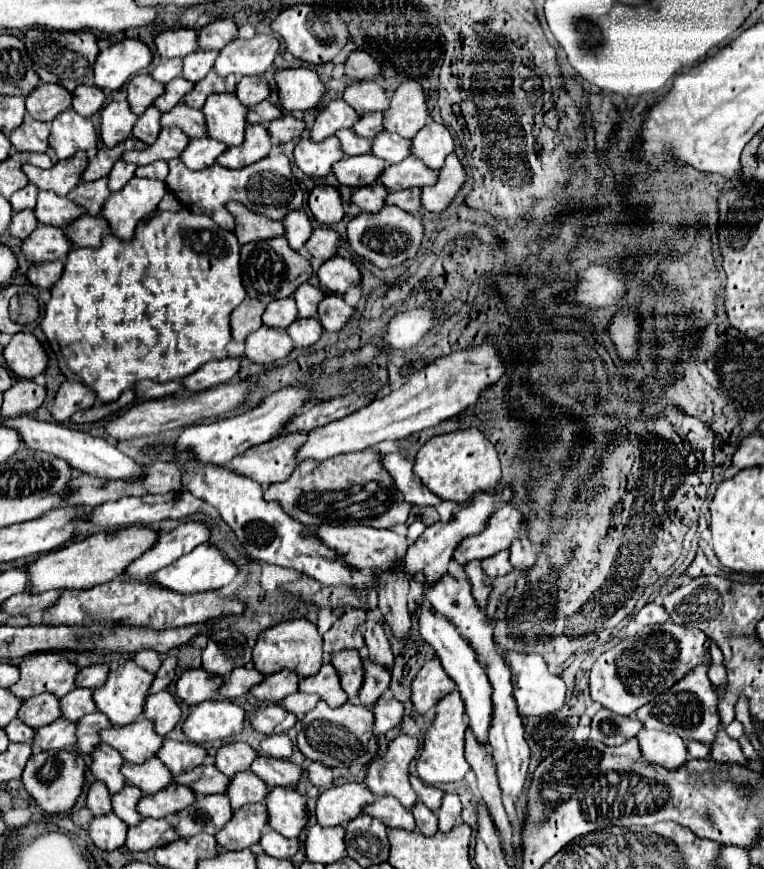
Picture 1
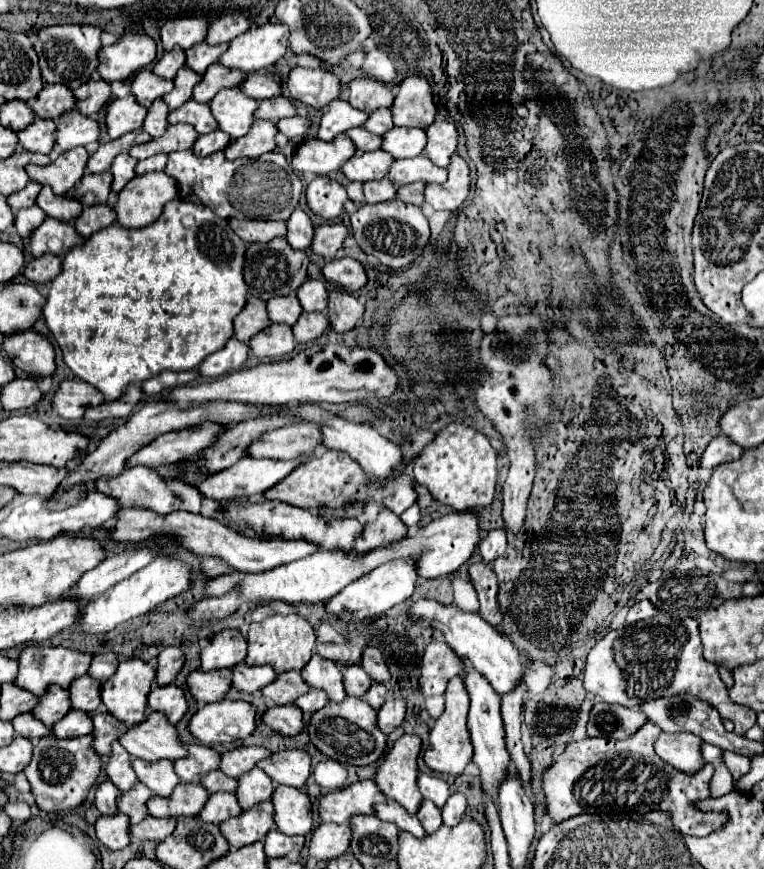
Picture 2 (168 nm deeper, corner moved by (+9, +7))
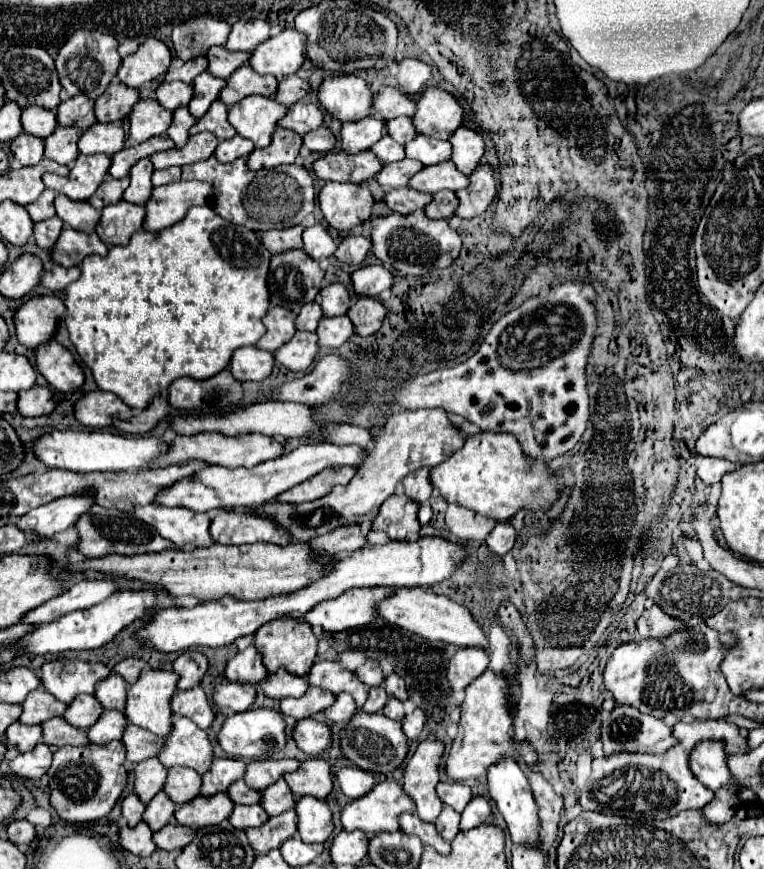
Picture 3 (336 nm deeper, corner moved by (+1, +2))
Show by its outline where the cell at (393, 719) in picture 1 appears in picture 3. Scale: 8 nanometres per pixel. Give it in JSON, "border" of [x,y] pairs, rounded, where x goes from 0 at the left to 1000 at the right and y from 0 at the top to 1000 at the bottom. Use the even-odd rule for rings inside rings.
{"border":[[[542,816],[539,820],[534,820],[526,830],[526,839],[531,843],[534,850],[545,850],[552,839],[555,839],[555,832],[558,832],[558,820],[552,816]]]}

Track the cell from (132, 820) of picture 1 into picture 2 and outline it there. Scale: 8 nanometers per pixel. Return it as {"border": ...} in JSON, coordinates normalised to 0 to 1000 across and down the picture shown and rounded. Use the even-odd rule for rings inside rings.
{"border":[[[178,902],[178,904],[173,904],[173,909],[168,909],[168,911],[160,911],[157,916],[154,916],[154,923],[152,923],[152,928],[154,928],[154,932],[160,934],[160,937],[165,937],[168,941],[170,941],[170,948],[181,948],[191,937],[194,937],[194,932],[191,932],[191,921],[199,916],[199,911],[188,904],[188,902]]]}

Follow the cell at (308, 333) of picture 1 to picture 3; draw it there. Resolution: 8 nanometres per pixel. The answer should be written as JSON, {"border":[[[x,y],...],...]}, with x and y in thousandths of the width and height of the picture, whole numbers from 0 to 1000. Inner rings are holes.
{"border":[[[450,362],[450,365],[429,365],[421,367],[416,374],[416,397],[421,402],[442,402],[445,397],[450,397],[458,386],[463,383],[461,369]]]}

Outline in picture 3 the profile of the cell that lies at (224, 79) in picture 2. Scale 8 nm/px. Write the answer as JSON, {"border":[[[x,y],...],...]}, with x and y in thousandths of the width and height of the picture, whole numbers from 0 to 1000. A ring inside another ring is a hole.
{"border":[[[319,75],[309,79],[298,89],[298,98],[288,107],[288,116],[293,116],[298,123],[309,121],[314,114],[325,109],[346,109],[346,112],[359,112],[364,102],[364,91],[361,89],[346,89],[330,82],[327,75]]]}

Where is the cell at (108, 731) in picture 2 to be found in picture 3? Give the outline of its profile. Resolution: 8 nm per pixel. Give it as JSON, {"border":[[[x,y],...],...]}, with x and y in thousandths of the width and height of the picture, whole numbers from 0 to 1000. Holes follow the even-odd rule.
{"border":[[[168,834],[165,841],[162,841],[162,848],[160,848],[165,862],[168,862],[168,876],[170,878],[183,878],[194,871],[207,871],[209,862],[215,860],[217,850],[207,848],[207,846],[199,846],[196,841],[191,839],[183,839],[178,834]]]}

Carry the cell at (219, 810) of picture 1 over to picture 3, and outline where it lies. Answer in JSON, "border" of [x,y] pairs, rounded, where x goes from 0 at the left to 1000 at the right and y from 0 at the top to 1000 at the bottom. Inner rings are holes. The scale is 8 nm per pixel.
{"border":[[[309,926],[301,947],[312,954],[327,954],[327,952],[340,952],[351,945],[351,936],[340,926]]]}

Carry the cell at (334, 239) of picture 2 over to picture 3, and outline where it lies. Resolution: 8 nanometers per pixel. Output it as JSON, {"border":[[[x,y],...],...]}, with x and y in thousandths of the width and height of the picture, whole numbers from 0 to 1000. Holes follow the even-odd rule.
{"border":[[[453,273],[445,277],[437,296],[448,303],[455,305],[471,305],[476,300],[476,296],[484,291],[487,287],[487,277],[479,273]]]}

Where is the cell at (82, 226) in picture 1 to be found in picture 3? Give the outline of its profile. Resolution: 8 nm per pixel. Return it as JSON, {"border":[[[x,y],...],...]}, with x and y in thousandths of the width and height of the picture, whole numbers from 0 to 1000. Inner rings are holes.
{"border":[[[160,229],[134,241],[134,254],[126,268],[141,284],[168,282],[170,270],[186,266],[186,259],[188,259],[188,236],[175,236]]]}

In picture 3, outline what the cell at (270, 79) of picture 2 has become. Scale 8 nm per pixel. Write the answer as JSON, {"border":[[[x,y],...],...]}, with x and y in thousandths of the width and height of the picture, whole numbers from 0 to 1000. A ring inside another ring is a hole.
{"border":[[[377,86],[374,91],[366,93],[364,98],[364,109],[361,116],[369,121],[385,121],[387,116],[403,112],[408,107],[408,100],[403,96],[403,91],[395,91],[390,86]]]}

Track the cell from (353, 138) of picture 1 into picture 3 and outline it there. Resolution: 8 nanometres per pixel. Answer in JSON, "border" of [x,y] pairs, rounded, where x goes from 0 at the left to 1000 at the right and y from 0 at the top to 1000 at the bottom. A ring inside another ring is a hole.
{"border":[[[503,155],[495,165],[487,167],[487,174],[492,176],[495,183],[500,183],[500,188],[513,188],[513,185],[526,185],[529,178],[529,169],[521,167],[510,155]]]}

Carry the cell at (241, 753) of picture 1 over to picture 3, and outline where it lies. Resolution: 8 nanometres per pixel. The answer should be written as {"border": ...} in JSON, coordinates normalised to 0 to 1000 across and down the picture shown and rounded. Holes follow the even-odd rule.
{"border":[[[366,873],[366,876],[330,876],[325,878],[319,899],[330,906],[343,910],[346,906],[353,906],[361,901],[361,896],[369,896],[372,890],[382,890],[393,883],[393,876],[387,873]]]}

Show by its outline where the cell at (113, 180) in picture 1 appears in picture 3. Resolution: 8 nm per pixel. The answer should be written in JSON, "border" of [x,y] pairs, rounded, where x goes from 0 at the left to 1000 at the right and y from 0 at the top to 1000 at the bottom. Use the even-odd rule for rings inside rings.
{"border":[[[183,183],[173,194],[170,194],[170,213],[162,220],[162,229],[173,234],[188,236],[199,227],[199,204],[202,192],[196,183]]]}

